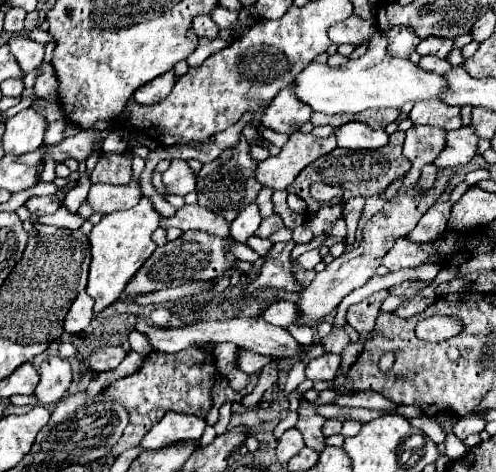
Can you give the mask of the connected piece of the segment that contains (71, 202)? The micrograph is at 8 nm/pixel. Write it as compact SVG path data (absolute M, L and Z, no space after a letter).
M81 172L79 174L79 186L69 190L65 194L65 200L63 200L63 206L67 206L71 212L77 212L81 202L87 198L87 192L89 192L89 186L91 186L91 180L89 180L89 172Z

